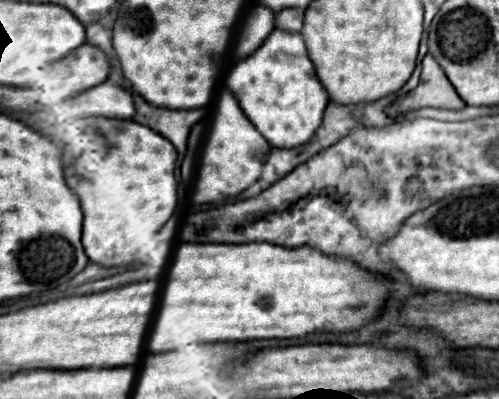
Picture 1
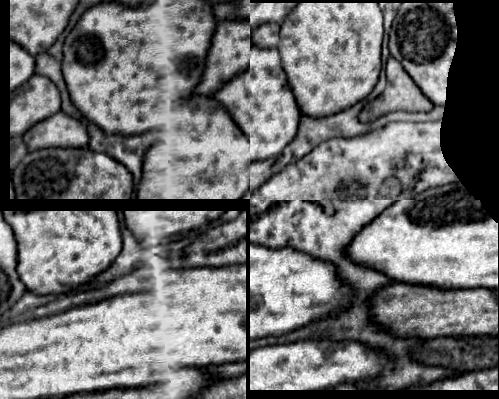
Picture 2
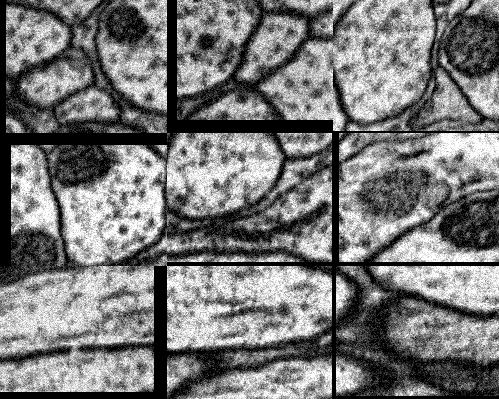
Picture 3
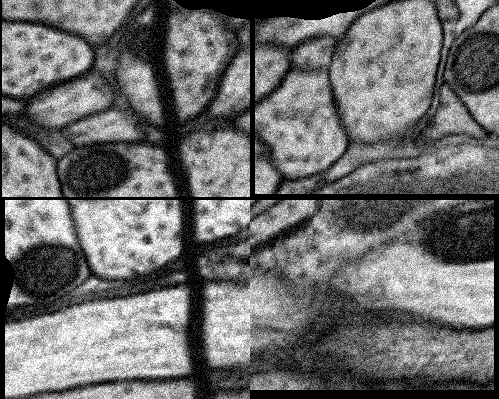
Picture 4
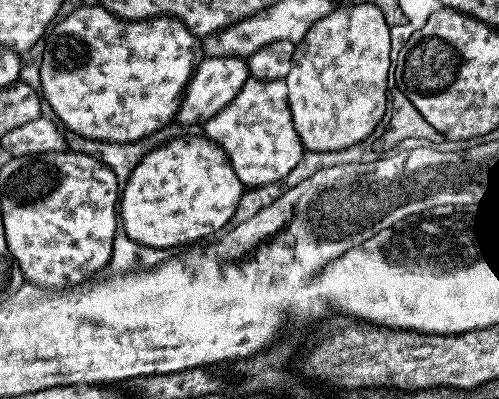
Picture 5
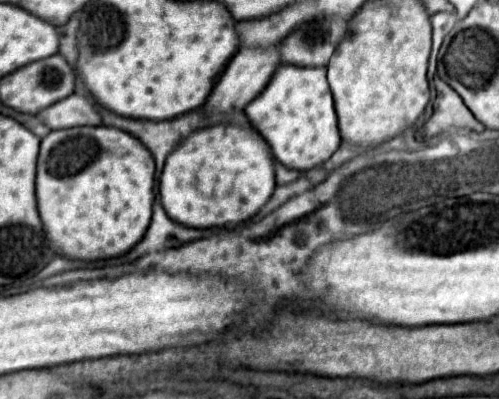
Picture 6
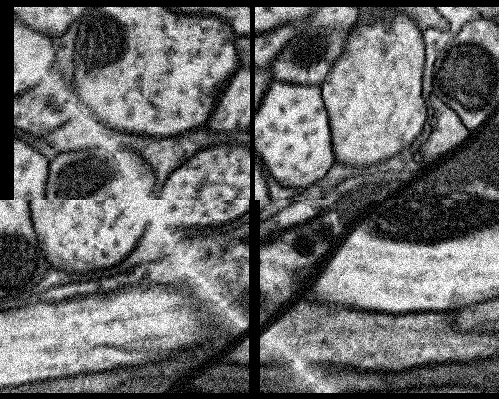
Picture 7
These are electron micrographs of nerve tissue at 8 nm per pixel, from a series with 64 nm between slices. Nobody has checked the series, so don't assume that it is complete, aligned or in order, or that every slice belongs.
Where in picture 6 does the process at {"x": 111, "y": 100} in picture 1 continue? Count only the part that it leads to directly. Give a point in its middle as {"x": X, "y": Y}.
{"x": 75, "y": 111}

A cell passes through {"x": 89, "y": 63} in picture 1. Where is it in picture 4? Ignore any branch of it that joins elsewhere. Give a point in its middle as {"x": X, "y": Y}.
{"x": 78, "y": 99}

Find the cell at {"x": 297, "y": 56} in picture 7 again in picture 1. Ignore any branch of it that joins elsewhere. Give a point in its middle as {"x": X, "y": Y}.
{"x": 290, "y": 19}

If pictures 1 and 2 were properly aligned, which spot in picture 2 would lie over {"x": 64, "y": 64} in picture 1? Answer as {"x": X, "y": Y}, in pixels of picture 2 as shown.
{"x": 20, "y": 96}

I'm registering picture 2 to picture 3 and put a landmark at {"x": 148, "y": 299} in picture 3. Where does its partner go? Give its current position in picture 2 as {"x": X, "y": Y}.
{"x": 131, "y": 341}

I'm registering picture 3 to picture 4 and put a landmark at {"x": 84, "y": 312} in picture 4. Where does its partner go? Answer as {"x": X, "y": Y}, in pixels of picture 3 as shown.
{"x": 40, "y": 281}

